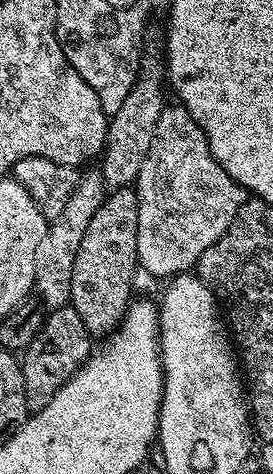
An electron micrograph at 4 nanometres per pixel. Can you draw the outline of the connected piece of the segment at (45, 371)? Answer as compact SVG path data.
M70 303L52 309L43 318L41 331L22 354L23 378L28 410L44 409L71 376L87 364L93 352L93 334L85 327L81 315Z

